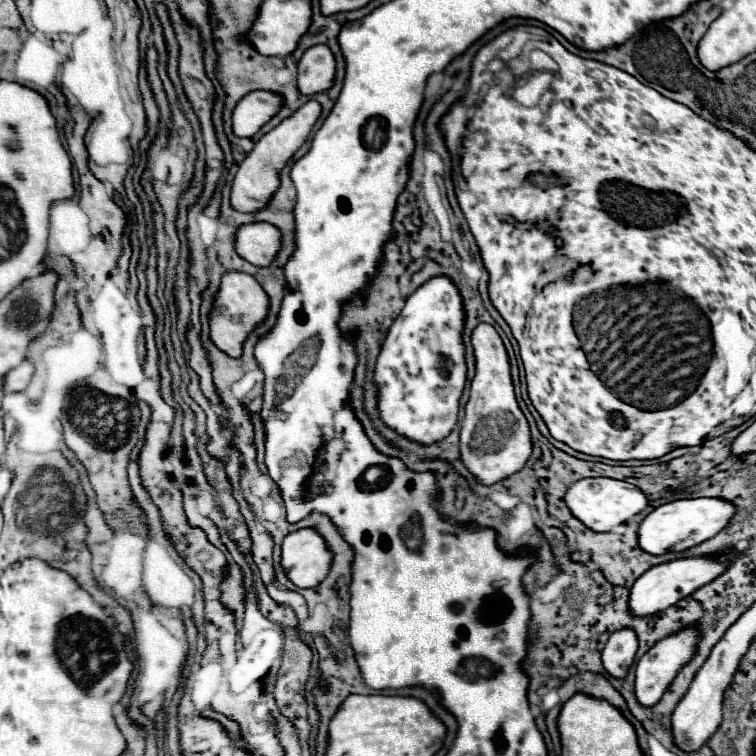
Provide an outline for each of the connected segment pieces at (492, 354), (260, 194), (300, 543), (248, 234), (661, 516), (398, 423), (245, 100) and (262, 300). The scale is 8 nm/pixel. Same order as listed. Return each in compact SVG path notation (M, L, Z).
M480 323L472 335L476 373L470 383L470 399L464 407L460 429L460 457L466 469L482 483L494 485L520 471L532 453L528 421L520 411L510 379L510 363L500 335L492 325Z
M310 99L304 103L296 113L292 113L288 119L284 119L278 127L274 127L270 133L266 133L254 147L254 151L240 163L240 169L232 181L230 187L230 207L242 213L252 213L262 209L268 199L276 193L278 189L278 173L286 165L286 161L296 153L296 149L306 141L310 135L316 119L320 115L320 103Z
M300 529L284 537L280 565L296 587L316 587L330 571L332 553L322 535L314 529Z
M270 223L240 225L234 237L234 251L252 265L266 267L280 249L280 231Z
M680 499L654 509L638 529L638 547L650 555L662 555L668 551L682 553L688 551L708 539L712 539L718 531L722 531L734 515L734 505L722 499Z
M434 277L414 291L402 309L402 313L392 323L380 355L374 365L374 385L378 389L378 411L386 427L394 429L398 435L408 437L420 445L432 445L442 441L458 421L458 401L466 383L464 365L464 345L462 345L464 309L462 297L456 285L448 277Z
M270 91L246 93L232 111L232 133L252 137L282 107L282 97Z
M226 271L222 275L220 281L220 289L214 295L214 305L212 311L208 315L208 323L210 323L210 341L224 351L228 357L240 357L242 355L242 343L248 337L248 333L260 323L264 321L268 313L268 295L264 293L264 289L260 287L260 283L248 275L248 273L240 273L240 271Z

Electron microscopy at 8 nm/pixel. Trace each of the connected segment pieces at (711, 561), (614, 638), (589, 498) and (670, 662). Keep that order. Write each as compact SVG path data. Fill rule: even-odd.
M722 555L722 557L688 557L688 559L676 559L676 561L662 563L662 565L656 565L652 569L648 569L630 587L630 593L628 593L628 611L630 611L630 615L632 617L648 617L648 615L656 615L656 613L668 609L670 605L674 605L680 599L688 597L698 587L702 587L702 585L710 583L712 579L716 579L718 575L722 575L722 571L728 565L728 559L730 559L730 555Z
M620 629L612 633L602 651L602 665L606 673L616 679L626 677L630 665L634 663L636 651L638 651L638 639L632 629Z
M606 477L580 479L580 481L572 483L572 487L564 495L564 503L578 521L582 521L588 529L592 529L596 533L606 533L612 527L626 523L632 515L640 513L648 505L646 495L640 489L636 489L634 485L630 485L626 481L606 479Z
M694 625L678 631L676 635L672 637L666 637L662 641L658 641L636 665L636 679L634 679L634 695L636 695L636 701L642 705L642 707L654 707L662 693L666 691L666 687L672 683L672 679L676 677L676 673L692 659L692 655L696 653L696 645L698 645L698 639L700 639L700 633Z

